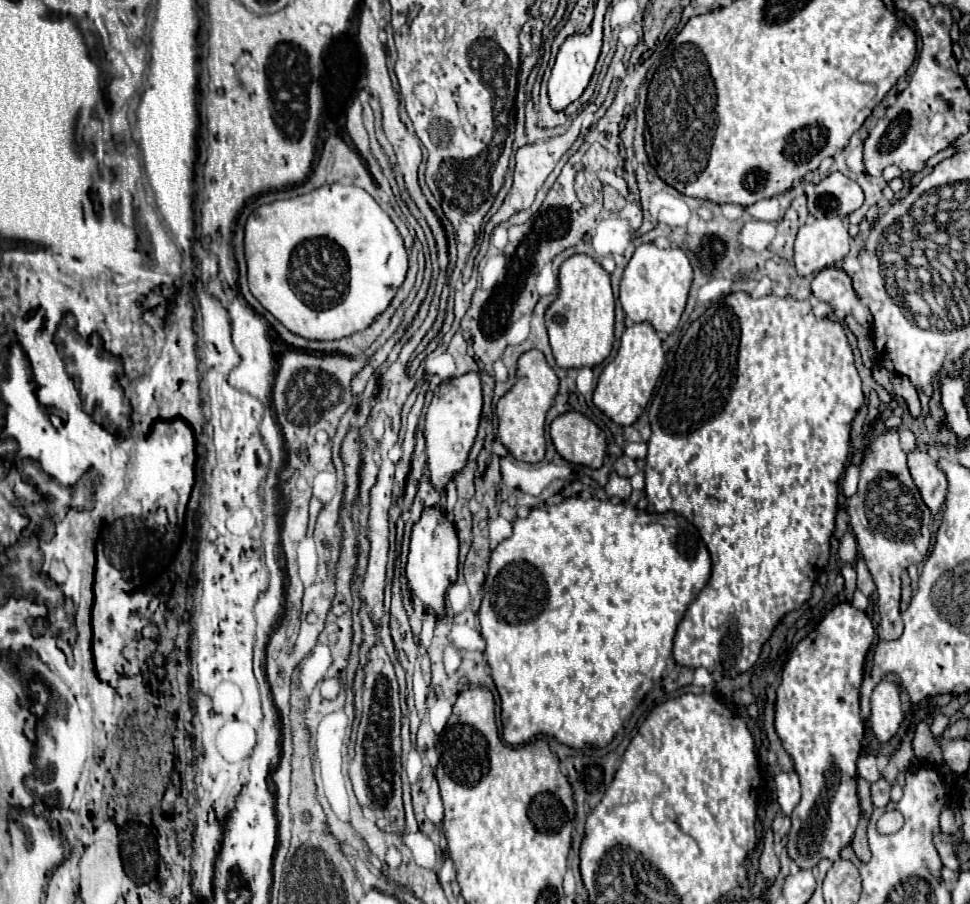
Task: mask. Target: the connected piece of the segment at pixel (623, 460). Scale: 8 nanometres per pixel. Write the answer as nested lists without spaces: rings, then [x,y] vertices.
[[[625,455],[615,461],[613,469],[615,469],[615,473],[617,473],[619,477],[633,477],[633,475],[639,471],[637,461],[635,461],[635,459],[629,459],[629,457],[625,457]]]

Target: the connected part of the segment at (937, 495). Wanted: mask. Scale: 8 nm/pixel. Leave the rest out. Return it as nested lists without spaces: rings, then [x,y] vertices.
[[[917,447],[913,453],[909,453],[909,469],[923,503],[929,507],[931,515],[937,515],[945,503],[947,493],[945,473],[935,465],[935,459],[923,447]]]

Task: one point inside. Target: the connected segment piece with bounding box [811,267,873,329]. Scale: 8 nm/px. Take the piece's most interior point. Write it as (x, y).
(833, 286)

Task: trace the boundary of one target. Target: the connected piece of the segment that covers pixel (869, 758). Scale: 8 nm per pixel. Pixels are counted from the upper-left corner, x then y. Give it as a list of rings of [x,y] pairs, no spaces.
[[[861,755],[859,763],[857,763],[857,771],[859,771],[859,777],[867,779],[869,783],[873,783],[881,777],[881,773],[877,769],[877,757],[875,755]]]

